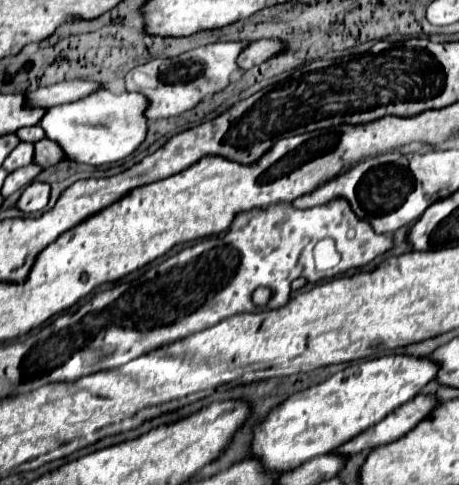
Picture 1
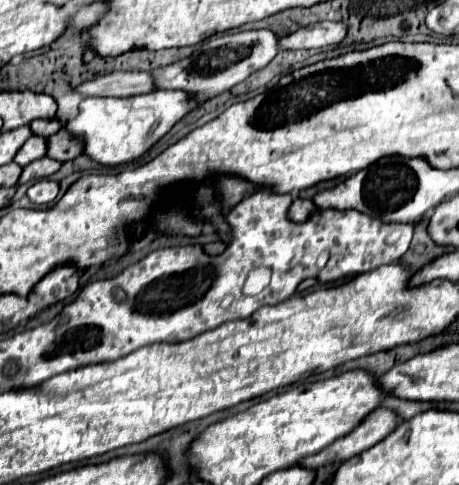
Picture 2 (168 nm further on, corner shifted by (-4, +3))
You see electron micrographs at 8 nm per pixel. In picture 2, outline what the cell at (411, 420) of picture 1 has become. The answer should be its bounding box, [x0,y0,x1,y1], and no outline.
[299,408,399,468]

